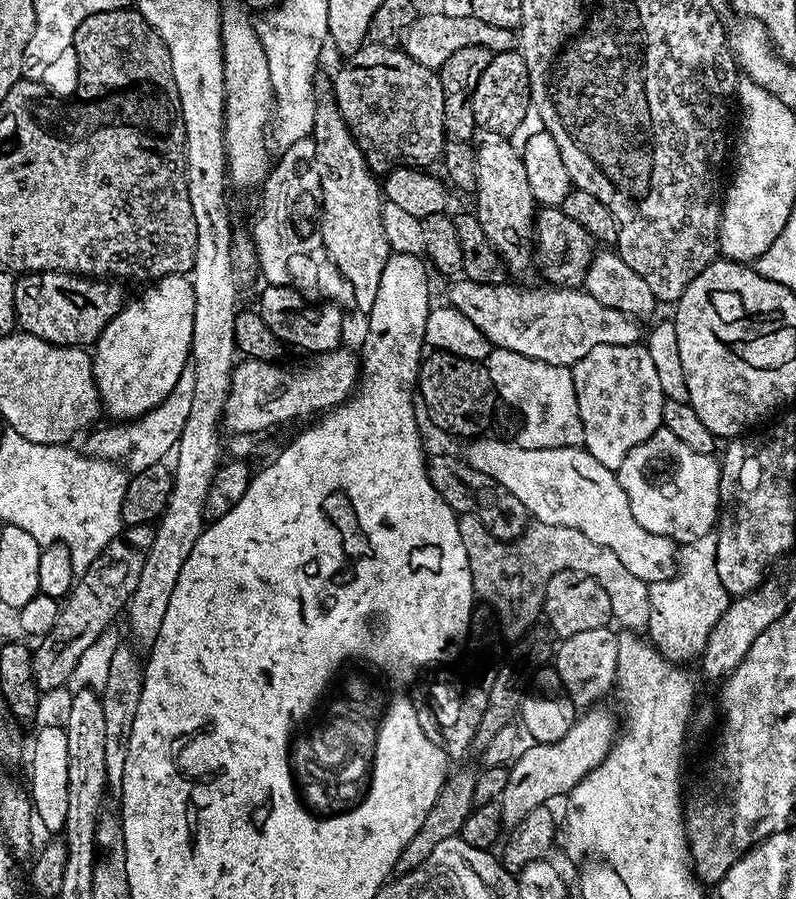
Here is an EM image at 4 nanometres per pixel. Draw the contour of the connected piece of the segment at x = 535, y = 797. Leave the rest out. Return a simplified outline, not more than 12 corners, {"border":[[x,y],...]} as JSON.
{"border":[[581,711],[566,738],[512,760],[500,818],[567,797],[616,743],[618,720]]}

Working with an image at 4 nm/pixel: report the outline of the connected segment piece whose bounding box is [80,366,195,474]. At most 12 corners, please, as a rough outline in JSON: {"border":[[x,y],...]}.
{"border":[[184,368],[144,416],[93,429],[85,456],[130,474],[165,461],[181,438],[195,375]]}

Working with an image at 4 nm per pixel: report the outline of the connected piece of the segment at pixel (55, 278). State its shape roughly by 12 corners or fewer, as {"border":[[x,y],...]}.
{"border":[[29,272],[14,286],[19,331],[95,345],[126,303],[119,283]]}

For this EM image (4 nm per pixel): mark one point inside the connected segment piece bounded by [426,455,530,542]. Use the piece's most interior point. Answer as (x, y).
(467, 491)

